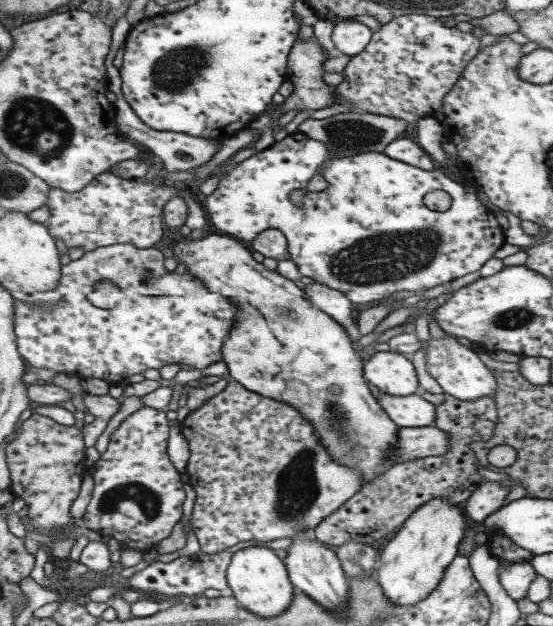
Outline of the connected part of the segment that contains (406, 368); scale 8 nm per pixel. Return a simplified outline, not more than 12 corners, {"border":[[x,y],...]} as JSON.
{"border":[[376,351],[363,377],[390,396],[417,393],[416,361]]}

